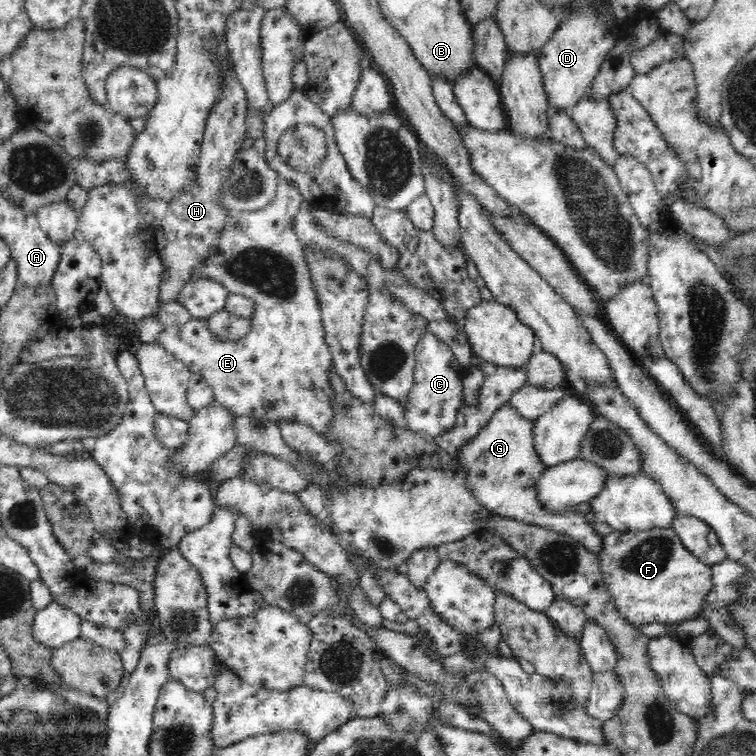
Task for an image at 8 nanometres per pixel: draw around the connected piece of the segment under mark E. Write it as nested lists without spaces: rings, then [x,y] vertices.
[[[282,180],[277,186],[276,196],[268,206],[254,212],[230,212],[218,246],[214,246],[212,255],[196,272],[196,278],[217,281],[231,294],[254,301],[254,316],[249,320],[251,329],[246,336],[224,342],[210,332],[207,319],[191,318],[184,326],[163,326],[158,342],[181,360],[191,374],[202,376],[213,388],[215,402],[227,408],[233,416],[248,415],[275,423],[282,419],[304,423],[325,436],[325,430],[331,427],[334,416],[331,400],[336,392],[330,384],[332,353],[325,339],[321,305],[312,283],[305,248],[298,242],[294,229],[294,214],[300,210],[302,202],[299,188],[289,180]]]

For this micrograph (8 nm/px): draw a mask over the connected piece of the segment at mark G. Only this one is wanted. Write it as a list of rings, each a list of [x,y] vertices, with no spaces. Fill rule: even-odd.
[[[502,405],[488,421],[485,427],[470,442],[464,443],[458,450],[455,460],[463,466],[465,470],[466,486],[470,489],[473,497],[493,515],[518,520],[521,522],[542,525],[544,528],[555,530],[559,533],[570,535],[570,537],[582,543],[588,551],[594,555],[601,555],[602,536],[594,533],[592,528],[592,518],[586,514],[583,516],[570,507],[564,515],[548,513],[546,508],[541,505],[537,497],[537,480],[541,477],[546,466],[537,455],[533,443],[534,421],[522,418],[515,408]]]

